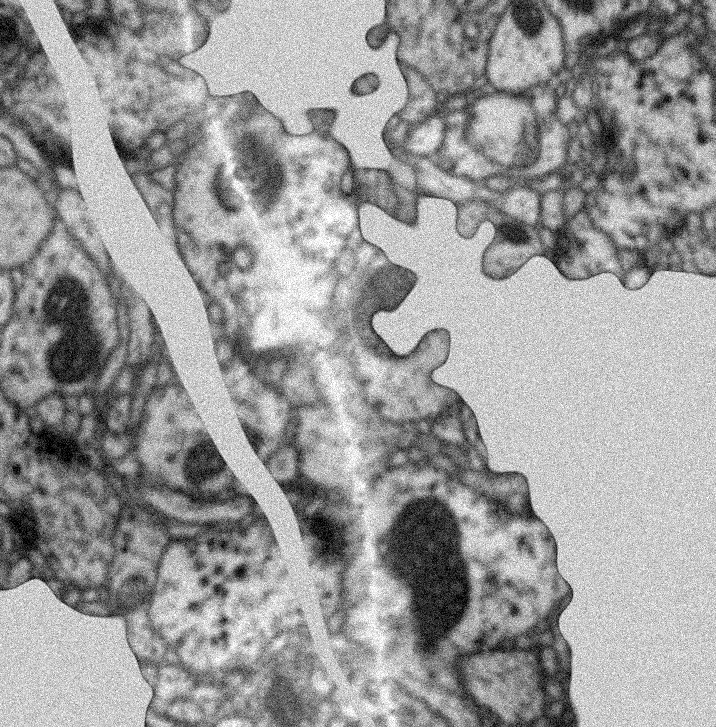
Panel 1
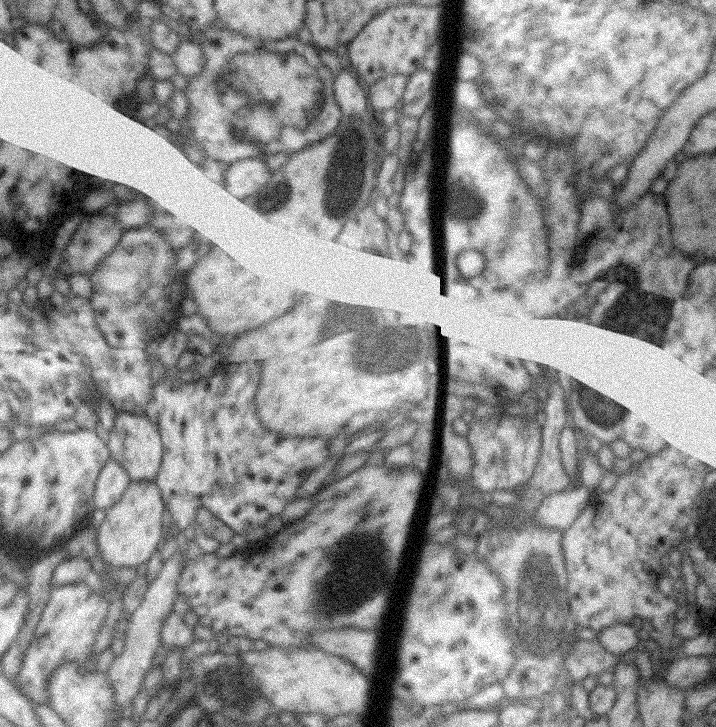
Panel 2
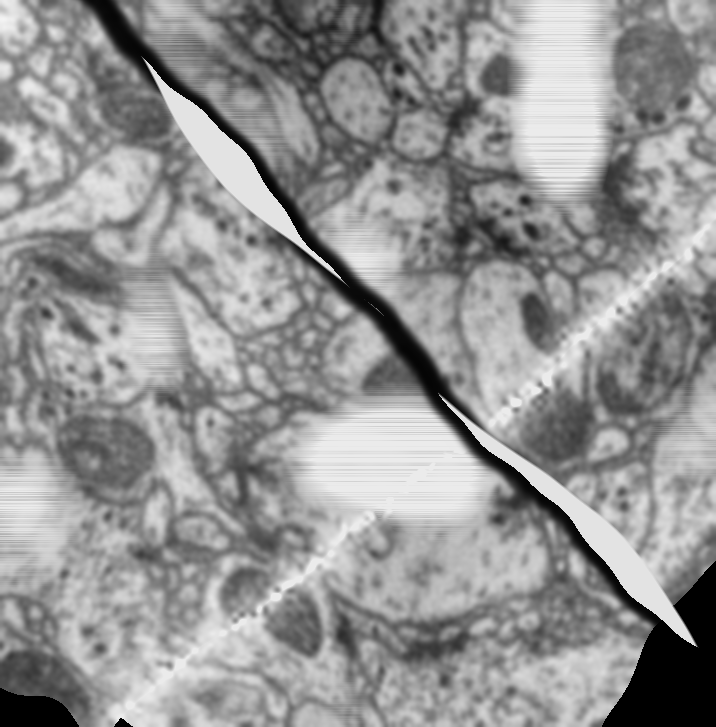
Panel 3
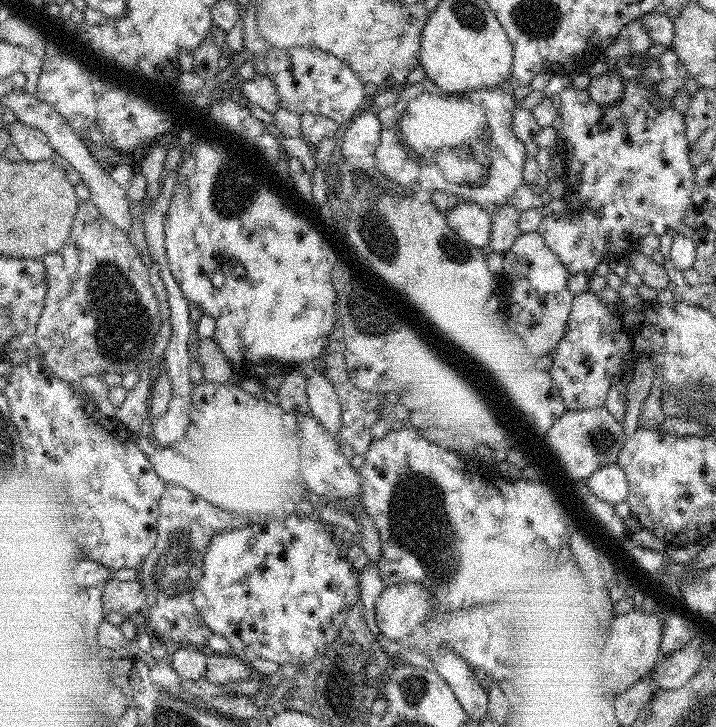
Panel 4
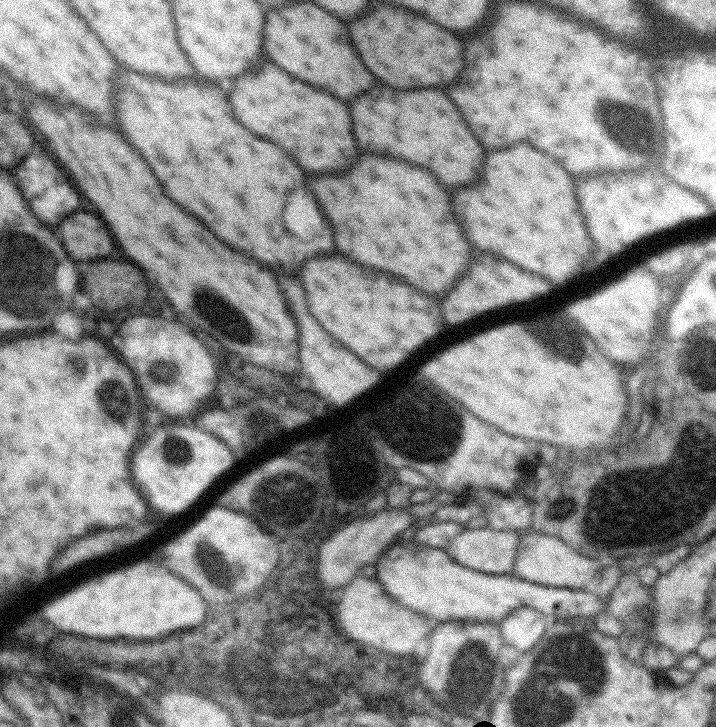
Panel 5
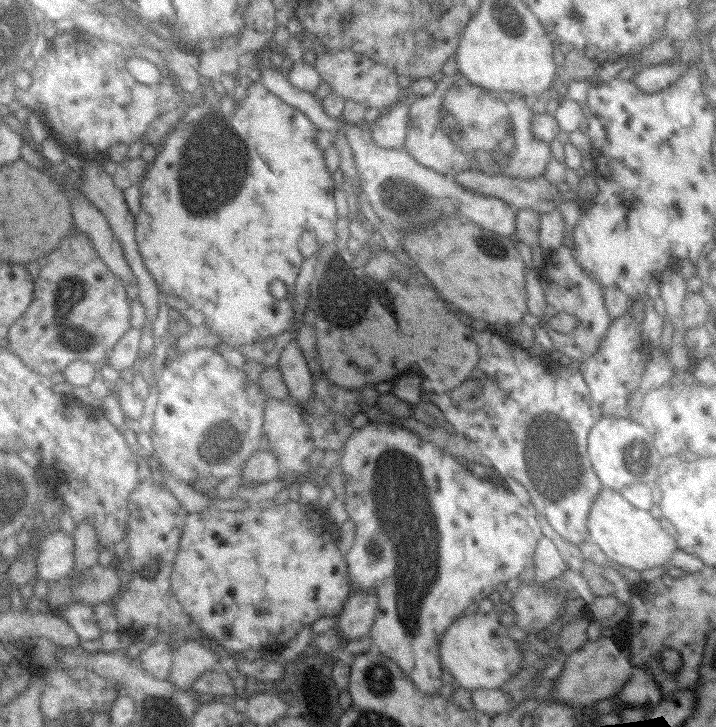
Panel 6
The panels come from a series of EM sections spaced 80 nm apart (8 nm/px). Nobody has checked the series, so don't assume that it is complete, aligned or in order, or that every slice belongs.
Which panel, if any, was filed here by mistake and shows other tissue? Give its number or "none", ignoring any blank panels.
5

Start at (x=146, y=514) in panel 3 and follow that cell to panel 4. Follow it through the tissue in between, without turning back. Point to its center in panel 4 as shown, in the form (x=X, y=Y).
(x=173, y=469)

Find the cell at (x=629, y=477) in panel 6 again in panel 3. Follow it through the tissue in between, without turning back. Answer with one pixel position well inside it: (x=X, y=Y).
(x=418, y=135)

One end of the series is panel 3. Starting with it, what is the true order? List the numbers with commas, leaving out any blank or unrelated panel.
3, 2, 4, 1, 6

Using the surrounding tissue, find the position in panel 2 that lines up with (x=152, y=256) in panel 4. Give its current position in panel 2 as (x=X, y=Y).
(x=563, y=261)

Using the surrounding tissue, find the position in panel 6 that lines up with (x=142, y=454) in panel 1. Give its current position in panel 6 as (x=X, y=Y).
(x=162, y=421)

